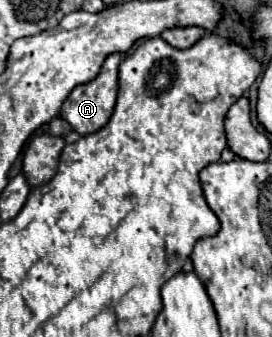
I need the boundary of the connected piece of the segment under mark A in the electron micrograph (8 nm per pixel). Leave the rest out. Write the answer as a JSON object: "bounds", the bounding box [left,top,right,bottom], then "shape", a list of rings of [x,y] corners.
{"bounds":[61,54,121,134],"shape":[[[109,54],[101,66],[101,72],[97,74],[97,78],[93,78],[91,82],[77,86],[67,100],[63,102],[61,108],[61,118],[65,118],[73,130],[77,130],[79,134],[91,134],[99,128],[103,128],[111,116],[111,110],[115,106],[115,98],[117,98],[117,68],[121,62],[121,54]]]}

